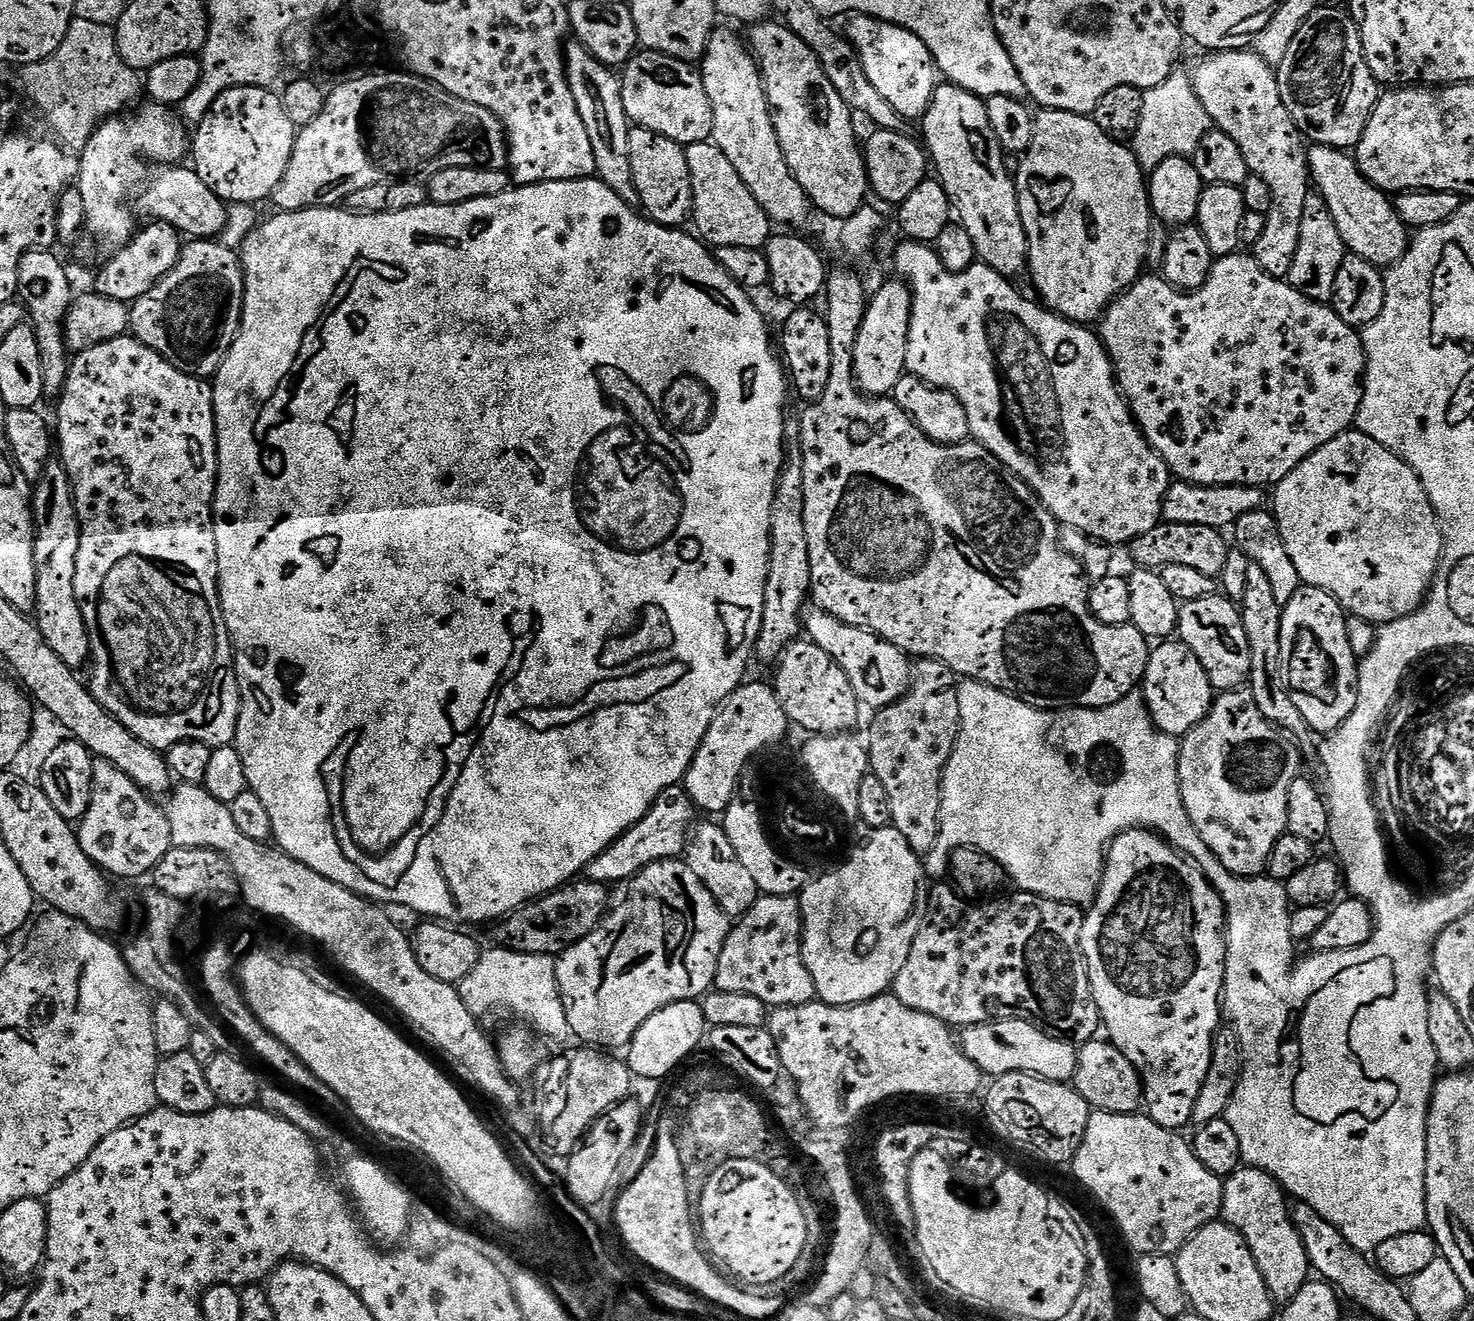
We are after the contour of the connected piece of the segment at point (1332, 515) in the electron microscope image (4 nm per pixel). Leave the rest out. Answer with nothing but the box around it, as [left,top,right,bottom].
[1271,430,1442,626]

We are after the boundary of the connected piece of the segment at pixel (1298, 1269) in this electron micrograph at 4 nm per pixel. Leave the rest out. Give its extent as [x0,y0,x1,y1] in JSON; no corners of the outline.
[1220,1166,1310,1305]

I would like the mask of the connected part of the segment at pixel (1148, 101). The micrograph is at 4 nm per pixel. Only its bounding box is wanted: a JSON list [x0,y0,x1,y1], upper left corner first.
[1130,70,1213,172]

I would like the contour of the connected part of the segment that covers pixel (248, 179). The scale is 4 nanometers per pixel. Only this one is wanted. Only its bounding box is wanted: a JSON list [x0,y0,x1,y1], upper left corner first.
[190,88,298,206]

